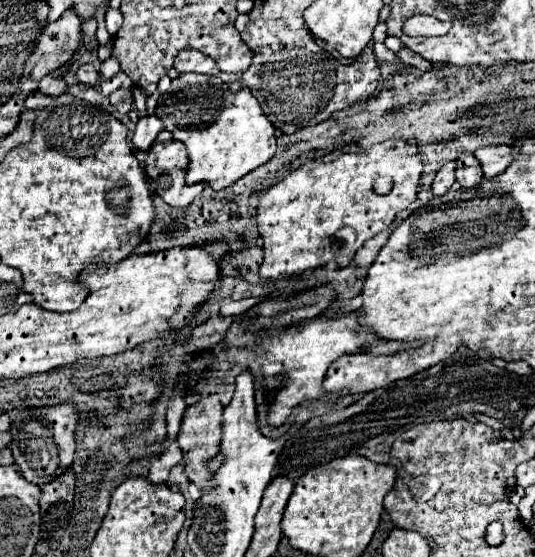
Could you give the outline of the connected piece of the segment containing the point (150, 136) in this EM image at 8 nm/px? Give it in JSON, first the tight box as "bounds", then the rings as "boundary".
{"bounds":[133,115,163,151],"boundary":[[[155,115],[141,117],[137,121],[137,129],[133,133],[133,145],[135,145],[135,149],[147,151],[155,143],[155,139],[157,139],[157,135],[161,131],[163,131],[163,123],[161,123],[159,117],[155,117]]]}

